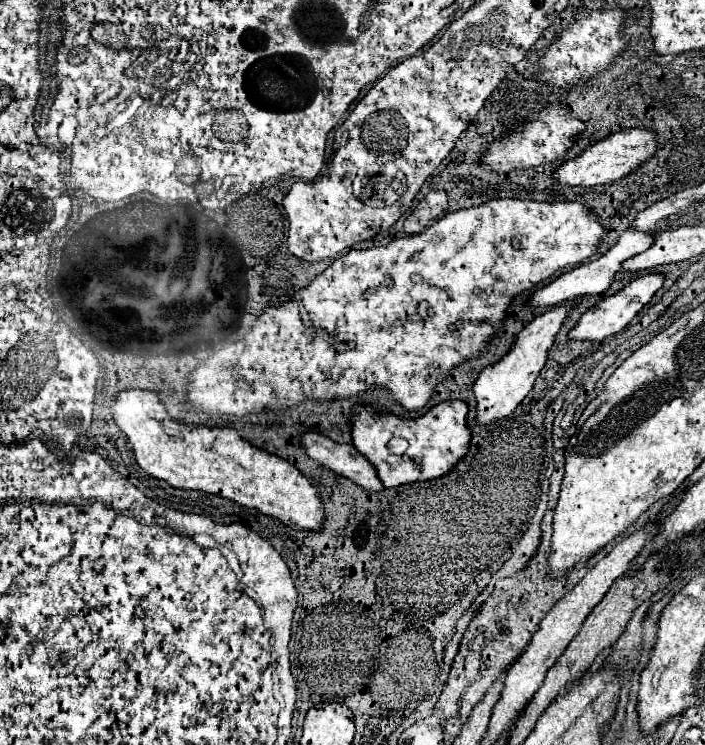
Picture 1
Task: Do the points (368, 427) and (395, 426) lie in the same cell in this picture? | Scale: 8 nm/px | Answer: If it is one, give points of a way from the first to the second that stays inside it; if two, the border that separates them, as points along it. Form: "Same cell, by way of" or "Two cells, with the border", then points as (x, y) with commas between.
Same cell, by way of (381, 423)

